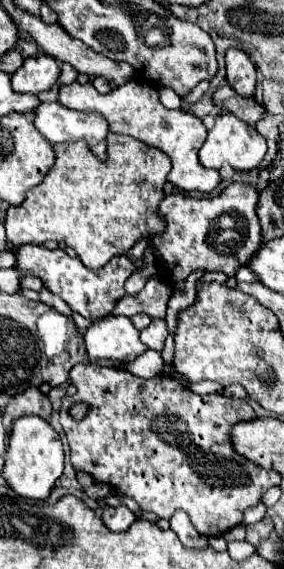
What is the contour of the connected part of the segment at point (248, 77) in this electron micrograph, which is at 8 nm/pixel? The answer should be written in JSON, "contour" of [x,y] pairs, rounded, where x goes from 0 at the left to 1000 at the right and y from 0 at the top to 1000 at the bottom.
{"contour":[[[806,86],[792,100],[799,118],[799,146],[849,167],[891,170],[898,163],[898,114],[877,100],[842,86]]]}

